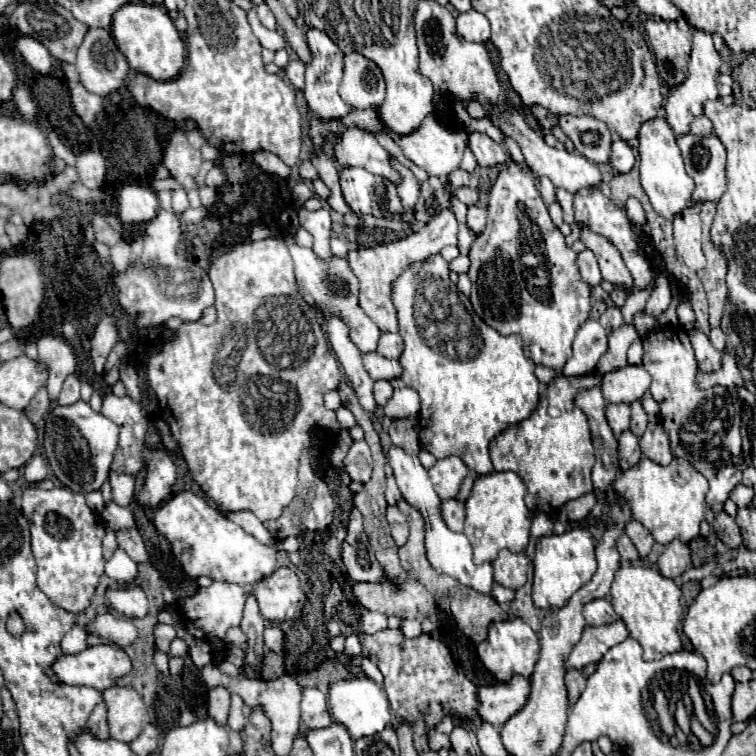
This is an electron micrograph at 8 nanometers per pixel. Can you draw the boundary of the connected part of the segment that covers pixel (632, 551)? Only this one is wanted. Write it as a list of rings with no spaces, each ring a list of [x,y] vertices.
[[[622,534],[622,536],[618,538],[618,542],[616,542],[616,550],[620,552],[622,560],[630,560],[630,562],[634,562],[634,560],[640,558],[638,552],[636,552],[636,548],[634,548],[634,544],[632,544],[632,540],[630,540],[626,534]]]

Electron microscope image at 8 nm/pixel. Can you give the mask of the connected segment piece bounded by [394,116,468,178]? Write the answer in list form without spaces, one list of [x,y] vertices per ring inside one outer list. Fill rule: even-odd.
[[[430,116],[422,122],[420,130],[416,130],[404,138],[394,138],[394,140],[402,148],[402,152],[408,160],[412,160],[416,166],[426,170],[430,176],[438,176],[438,178],[446,178],[452,170],[456,170],[460,166],[462,154],[468,146],[466,132],[450,132],[444,126],[440,126],[436,120],[432,120]]]

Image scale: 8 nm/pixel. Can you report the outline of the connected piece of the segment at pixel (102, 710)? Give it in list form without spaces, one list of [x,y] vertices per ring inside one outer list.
[[[106,702],[96,704],[96,708],[92,710],[92,714],[88,718],[88,726],[98,738],[108,738],[108,708],[106,708]]]

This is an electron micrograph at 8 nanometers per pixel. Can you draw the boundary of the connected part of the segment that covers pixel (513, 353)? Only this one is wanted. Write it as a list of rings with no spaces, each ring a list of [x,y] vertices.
[[[436,254],[424,262],[408,264],[392,284],[392,302],[396,306],[400,334],[404,338],[404,352],[400,356],[400,378],[406,386],[418,390],[422,400],[422,448],[432,452],[438,460],[458,454],[468,468],[476,470],[476,474],[490,474],[494,472],[492,460],[488,456],[490,442],[508,426],[514,426],[532,414],[538,404],[540,382],[534,376],[534,362],[524,354],[522,338],[518,334],[500,336],[494,328],[480,320],[474,314],[470,300],[462,298],[460,302],[460,290],[454,284],[450,288],[448,274],[448,262],[440,254]]]

